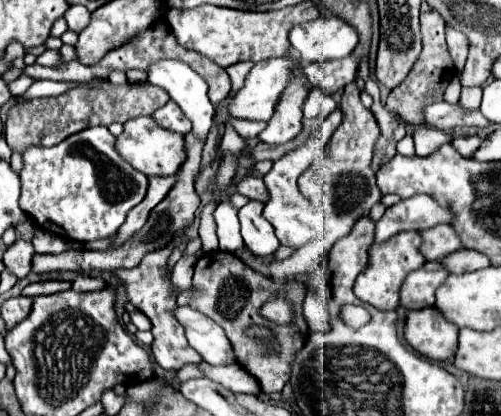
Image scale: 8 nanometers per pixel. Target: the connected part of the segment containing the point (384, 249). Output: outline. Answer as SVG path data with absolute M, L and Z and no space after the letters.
M398 233L394 237L390 237L384 243L372 243L370 247L370 265L356 277L354 281L354 293L364 301L370 303L376 309L382 311L390 311L398 307L398 293L400 293L400 285L406 279L406 275L418 267L424 265L424 257L418 249L420 245L420 235L418 233Z

